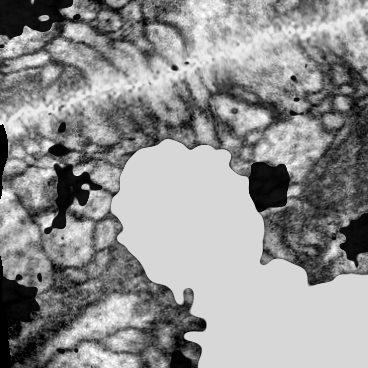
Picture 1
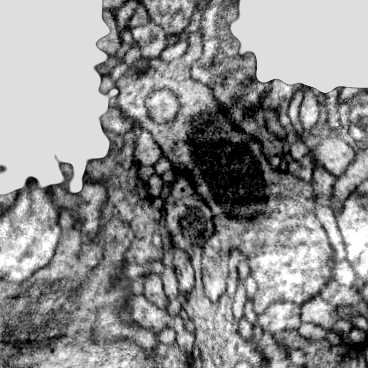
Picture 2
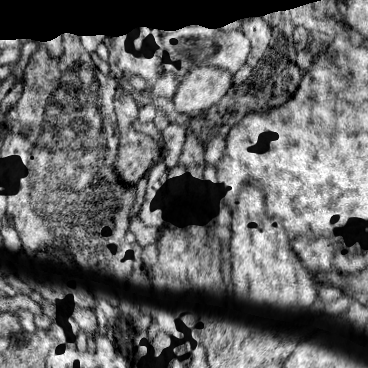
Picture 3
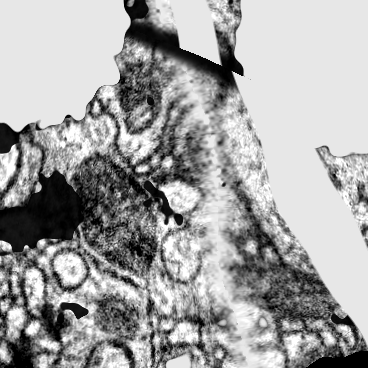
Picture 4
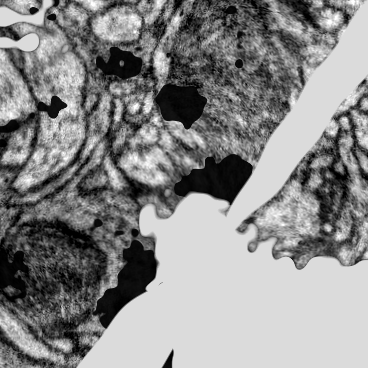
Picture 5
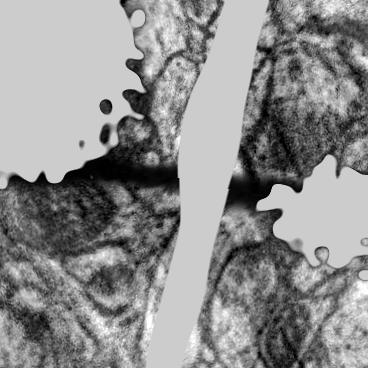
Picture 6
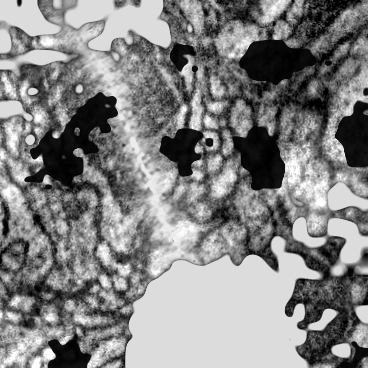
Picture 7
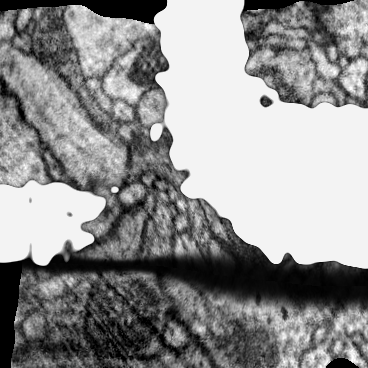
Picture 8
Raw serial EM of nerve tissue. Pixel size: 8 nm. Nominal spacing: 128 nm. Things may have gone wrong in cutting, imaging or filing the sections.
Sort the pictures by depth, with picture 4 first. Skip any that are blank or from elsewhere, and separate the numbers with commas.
4, 2, 3, 7, 5, 8, 6, 1

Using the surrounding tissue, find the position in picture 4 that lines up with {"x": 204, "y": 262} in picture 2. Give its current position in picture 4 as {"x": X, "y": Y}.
{"x": 133, "y": 91}

